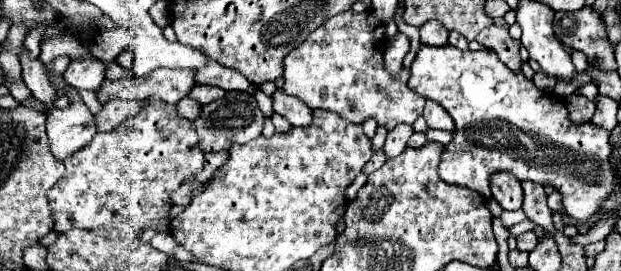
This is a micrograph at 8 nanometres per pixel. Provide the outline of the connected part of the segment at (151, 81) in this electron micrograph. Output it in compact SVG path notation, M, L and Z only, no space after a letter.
M155 69L147 77L131 77L127 81L105 79L103 85L95 91L99 103L111 99L129 99L143 101L149 97L159 97L167 103L179 103L195 85L195 73L191 69Z

